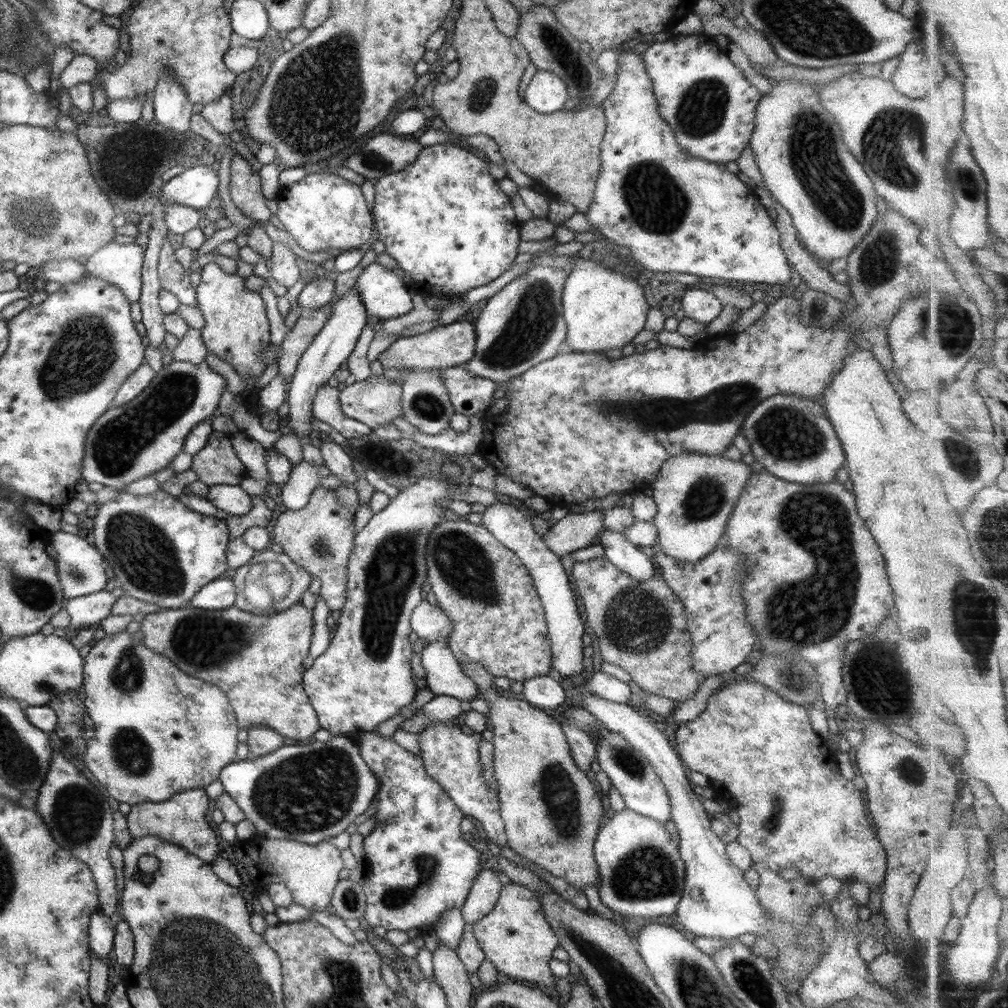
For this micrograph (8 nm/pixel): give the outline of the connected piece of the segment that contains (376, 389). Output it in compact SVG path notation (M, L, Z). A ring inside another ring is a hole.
M383 376L353 382L339 393L339 408L351 420L359 421L373 431L401 416L401 383Z

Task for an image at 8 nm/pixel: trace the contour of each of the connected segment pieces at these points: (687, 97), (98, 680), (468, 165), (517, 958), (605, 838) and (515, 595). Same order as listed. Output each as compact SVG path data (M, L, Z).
M703 33L675 35L663 43L651 44L641 58L645 75L652 85L657 112L673 131L678 146L690 156L709 163L725 165L738 160L754 129L755 107L761 96L712 38Z
M118 632L113 635L106 635L96 644L91 646L83 662L83 706L86 708L86 715L93 721L93 737L87 739L85 744L85 753L83 753L83 764L85 768L99 782L99 789L104 793L105 797L111 797L116 801L129 802L132 804L139 804L139 802L161 802L168 800L173 794L189 789L205 788L211 782L218 780L220 771L226 764L233 762L235 750L237 748L236 734L239 730L236 724L236 716L225 696L224 692L213 684L203 682L197 678L193 678L181 669L177 668L169 658L151 652L145 645L138 644L130 638L130 634Z
M433 144L423 147L418 153L417 159L405 169L397 172L391 172L374 180L374 198L371 206L371 216L377 238L384 244L386 252L396 262L396 266L404 270L410 276L412 286L418 289L422 297L430 294L463 294L471 288L483 286L492 280L495 280L503 272L511 267L511 262L517 254L517 244L519 244L520 223L515 220L510 198L499 188L498 181L489 175L488 164L466 151L457 144Z
M513 882L505 884L491 911L474 922L473 934L483 951L484 960L491 962L497 973L502 972L512 980L534 983L554 993L554 978L547 962L551 958L551 952L558 946L557 937L543 919L539 906L541 903L535 891Z
M627 808L613 812L607 823L597 831L593 843L595 863L597 863L597 894L599 900L613 913L627 918L651 918L651 916L671 916L677 908L684 887L684 864L679 857L677 844L671 842L664 823L641 816Z
M443 519L427 538L425 565L430 591L452 625L446 646L458 663L481 664L491 676L503 677L510 682L547 675L552 656L543 606L527 570L511 550L497 542L482 525Z

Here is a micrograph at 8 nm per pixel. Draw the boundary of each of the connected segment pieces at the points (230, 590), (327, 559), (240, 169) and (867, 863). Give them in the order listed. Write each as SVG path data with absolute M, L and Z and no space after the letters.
M217 578L201 586L187 604L203 610L221 610L231 607L238 590L233 588L232 580Z
M317 486L301 510L286 510L281 513L273 526L273 542L283 549L291 562L297 564L310 579L319 581L319 596L332 610L341 610L345 604L347 560L350 559L355 531L354 515L342 510L336 504L332 490Z
M235 153L231 158L229 173L228 191L233 204L242 214L253 220L268 221L272 209L265 204L267 198L261 192L258 172L253 171L251 166Z
M731 679L731 681L727 681L727 684L709 695L705 710L700 712L697 718L683 725L678 725L675 732L676 744L674 749L685 767L693 772L703 774L709 780L714 797L737 812L739 824L735 827L739 830L739 835L737 835L736 841L750 854L752 864L757 864L760 869L769 869L775 873L781 868L797 868L805 879L813 882L823 878L823 876L833 876L833 878L844 882L863 880L871 891L882 888L886 875L886 854L879 844L875 832L871 830L871 826L867 822L863 800L861 800L861 791L855 789L853 784L849 780L845 780L839 773L834 752L827 743L823 743L809 722L806 707L781 699L779 695L761 683L747 679Z

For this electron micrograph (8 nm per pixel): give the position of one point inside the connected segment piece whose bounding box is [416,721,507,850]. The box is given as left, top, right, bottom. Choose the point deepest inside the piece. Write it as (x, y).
(450, 757)

